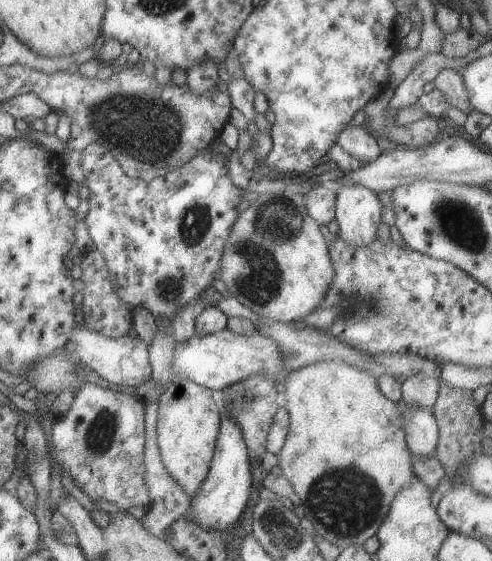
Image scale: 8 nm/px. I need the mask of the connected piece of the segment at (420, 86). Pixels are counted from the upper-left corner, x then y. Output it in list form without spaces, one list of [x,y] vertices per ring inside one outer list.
[[[426,54],[424,60],[420,60],[412,70],[410,74],[396,86],[394,90],[394,98],[390,100],[390,108],[394,110],[402,110],[404,106],[414,106],[416,100],[424,94],[424,86],[428,82],[432,82],[436,78],[436,74],[442,70],[442,68],[454,68],[456,72],[460,72],[460,68],[466,66],[466,60],[464,58],[458,58],[458,60],[450,60],[446,58],[444,54]]]

